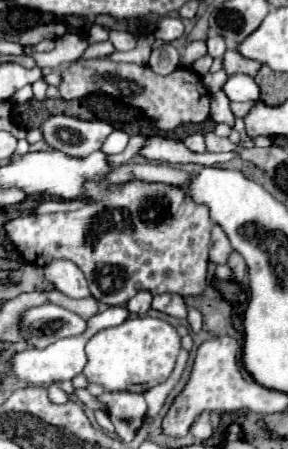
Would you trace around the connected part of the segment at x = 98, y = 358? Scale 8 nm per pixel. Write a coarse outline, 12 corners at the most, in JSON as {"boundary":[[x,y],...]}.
{"boundary":[[132,316],[86,344],[88,382],[148,390],[170,376],[172,324]]}

